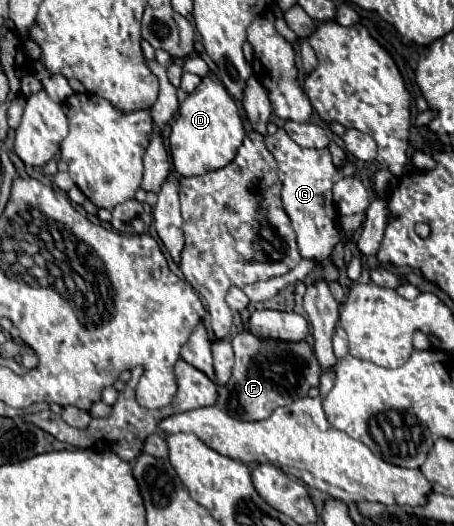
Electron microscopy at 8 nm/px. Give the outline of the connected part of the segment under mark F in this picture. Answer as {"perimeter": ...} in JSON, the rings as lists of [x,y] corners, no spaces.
{"perimeter":[[[240,331],[232,335],[234,347],[234,369],[230,381],[224,385],[228,393],[220,393],[218,407],[230,417],[242,421],[260,421],[268,419],[276,407],[290,405],[308,395],[312,387],[320,385],[320,363],[314,355],[314,349],[306,341],[280,341],[280,339],[262,339],[252,331]]]}

